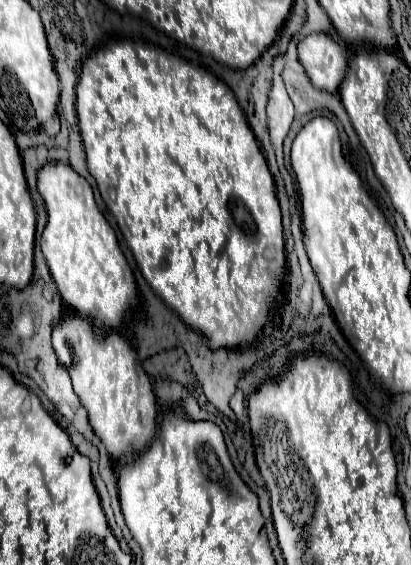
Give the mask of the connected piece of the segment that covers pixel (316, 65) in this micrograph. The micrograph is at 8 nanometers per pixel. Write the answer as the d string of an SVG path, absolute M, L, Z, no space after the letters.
M307 35L297 45L299 61L315 89L335 93L345 77L347 61L339 43L329 35Z

